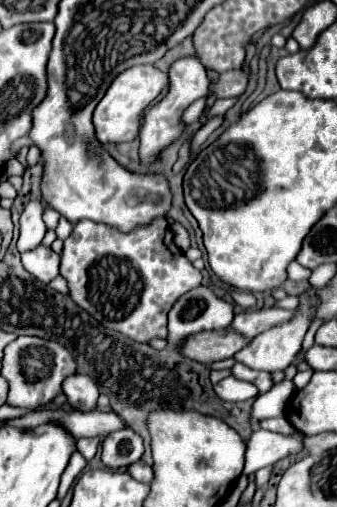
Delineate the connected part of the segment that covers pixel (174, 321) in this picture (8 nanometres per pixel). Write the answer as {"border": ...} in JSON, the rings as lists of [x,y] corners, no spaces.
{"border":[[[199,285],[183,293],[169,311],[169,347],[179,347],[191,333],[225,329],[233,321],[233,303],[217,297],[211,287]]]}

